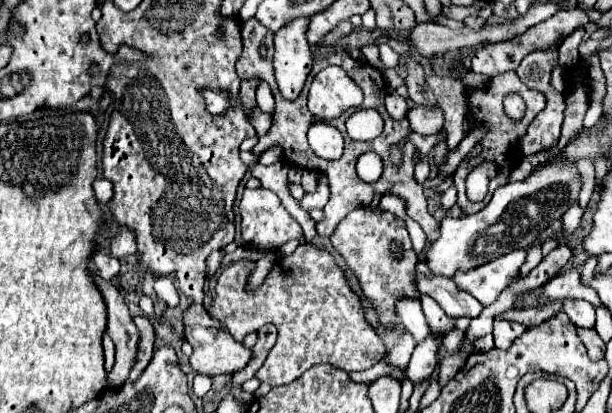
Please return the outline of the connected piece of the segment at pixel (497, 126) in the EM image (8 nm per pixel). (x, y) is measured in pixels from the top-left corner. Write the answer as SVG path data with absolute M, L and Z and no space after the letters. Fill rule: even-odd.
M506 71L506 73L500 73L500 75L496 75L496 77L490 77L480 89L470 89L470 91L466 91L466 95L468 95L468 97L466 97L468 117L470 117L474 123L479 123L480 127L487 126L489 128L486 137L480 141L480 145L482 145L480 155L474 157L474 159L470 159L470 161L462 161L462 163L458 165L458 169L456 169L456 173L454 173L454 185L456 185L456 189L458 189L458 201L456 201L456 205L462 209L464 215L472 215L472 213L480 211L480 207L482 207L482 203L470 203L470 201L466 199L466 185L464 185L464 181L466 181L466 175L472 171L472 165L478 163L478 161L496 161L498 165L504 167L502 173L500 173L500 177L496 177L496 179L490 181L490 191L488 191L488 195L486 195L486 199L484 199L484 201L490 201L492 193L494 193L498 187L502 187L502 185L508 183L510 173L512 173L514 167L518 165L518 155L516 155L516 153L518 153L520 139L526 135L526 129L528 129L528 125L536 119L536 115L546 107L546 97L544 97L540 91L528 89L528 87L518 79L516 71ZM508 93L518 93L518 95L526 101L526 115L524 115L524 119L522 119L520 123L514 123L512 119L508 119L506 113L504 113L504 109L502 109L504 95L508 95Z

